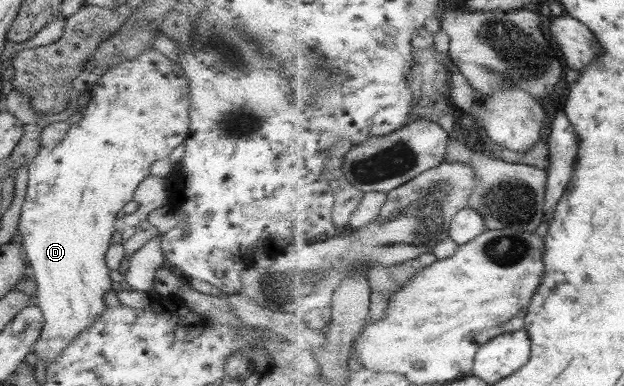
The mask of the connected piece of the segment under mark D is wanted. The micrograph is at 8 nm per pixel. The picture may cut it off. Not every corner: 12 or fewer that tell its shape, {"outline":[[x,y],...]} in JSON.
{"outline":[[151,48],[92,85],[28,163],[17,234],[43,366],[104,311],[105,252],[187,137]]}

